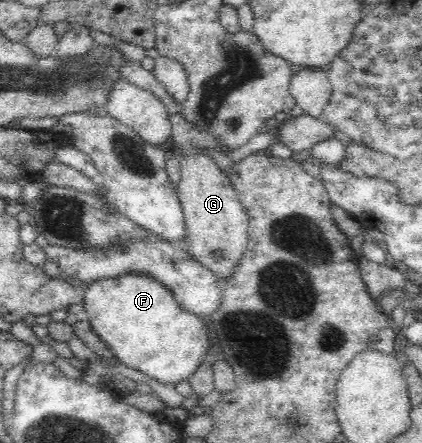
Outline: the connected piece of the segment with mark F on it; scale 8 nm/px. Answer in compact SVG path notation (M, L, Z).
M125 275L118 280L96 280L87 285L81 296L81 303L84 317L89 322L92 332L111 349L113 358L132 370L146 374L158 384L176 386L184 380L189 381L206 355L209 346L206 339L207 329L200 316L184 312L177 305L172 293L153 278Z

